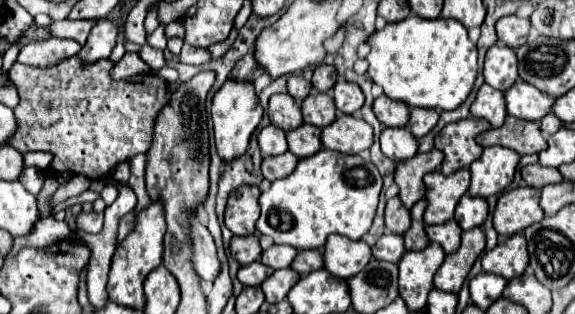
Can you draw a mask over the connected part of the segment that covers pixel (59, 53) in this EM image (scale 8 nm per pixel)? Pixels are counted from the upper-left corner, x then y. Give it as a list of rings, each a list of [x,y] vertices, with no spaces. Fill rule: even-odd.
[[[46,38],[40,42],[28,42],[20,48],[18,62],[38,66],[38,68],[52,68],[62,60],[76,56],[80,52],[80,44],[74,40],[60,40],[60,38]]]

